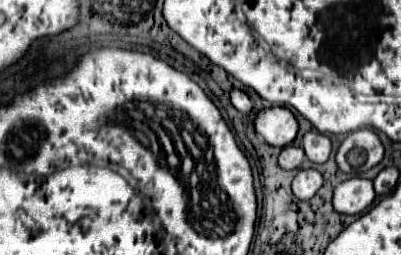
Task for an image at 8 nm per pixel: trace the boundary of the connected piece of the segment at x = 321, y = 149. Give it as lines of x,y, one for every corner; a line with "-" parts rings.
307,131
303,135
301,147
303,147
307,159
313,163
325,163
331,155
331,141
327,135
323,135
319,131

